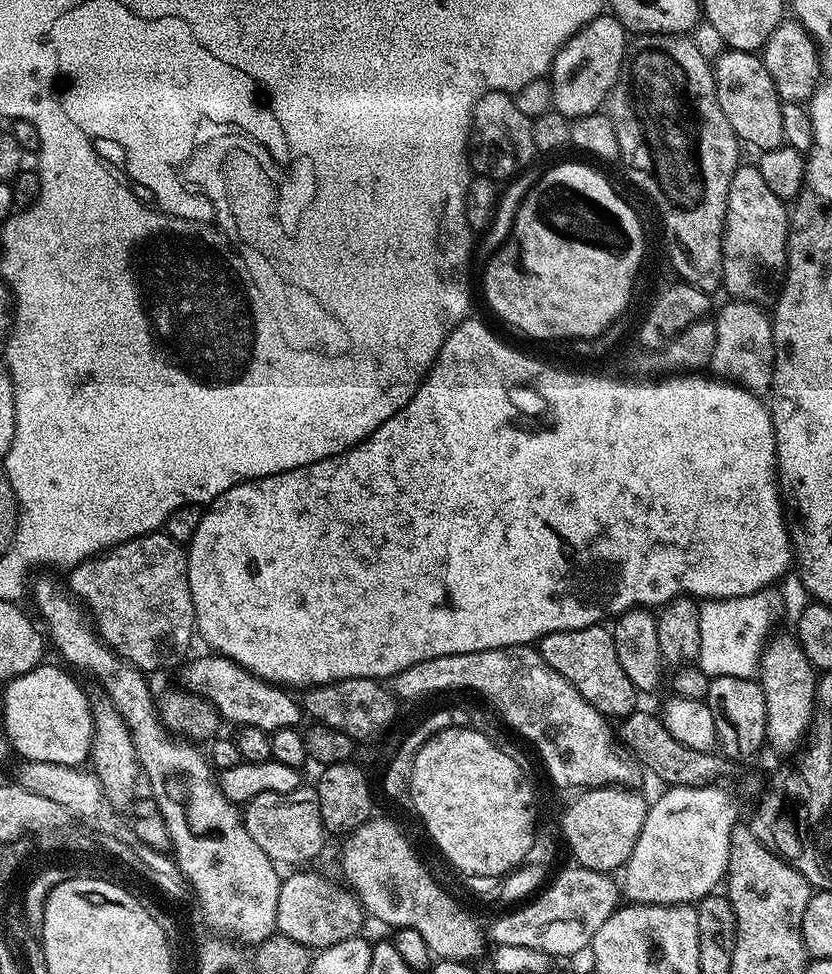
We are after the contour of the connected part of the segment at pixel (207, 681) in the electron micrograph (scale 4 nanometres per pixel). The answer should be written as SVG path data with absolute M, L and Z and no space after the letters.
M207 654L197 660L189 659L183 665L183 687L190 692L197 692L206 698L218 710L221 721L228 720L235 726L258 726L269 734L277 732L280 728L296 728L299 725L302 708L291 696L291 691L285 690L279 684L270 684L260 676L247 672L240 664L236 664L223 654Z

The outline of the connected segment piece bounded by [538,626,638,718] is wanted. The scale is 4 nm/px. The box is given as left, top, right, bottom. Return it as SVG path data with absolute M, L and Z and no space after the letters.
M604 626L551 632L538 641L540 657L551 668L558 670L562 678L569 680L600 712L609 718L623 718L637 711L638 693L636 687L622 670L622 662L618 662L618 650L614 650L611 631Z

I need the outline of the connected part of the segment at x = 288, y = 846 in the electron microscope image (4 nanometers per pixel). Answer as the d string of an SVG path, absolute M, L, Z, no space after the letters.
M301 786L286 794L258 794L248 801L242 815L250 838L254 838L254 842L258 842L258 846L262 846L265 854L277 865L307 865L304 863L314 859L324 848L326 829L322 822L315 787Z

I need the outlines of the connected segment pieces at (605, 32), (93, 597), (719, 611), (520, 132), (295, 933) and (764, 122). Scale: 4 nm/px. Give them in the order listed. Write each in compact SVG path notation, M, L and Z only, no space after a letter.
M611 14L595 16L581 32L571 36L552 59L550 79L553 109L569 118L601 111L620 76L629 43L629 33Z
M163 531L135 536L125 544L117 544L99 556L83 560L71 569L69 576L72 577L66 580L67 587L71 595L90 613L101 640L141 672L153 674L159 668L172 668L189 655L188 647L192 644L192 636L194 640L196 627L196 607L190 594L188 558L185 549Z
M776 590L755 592L749 596L731 596L729 600L704 600L700 604L700 654L698 667L709 678L714 676L757 675L760 655L765 650L772 628L772 611L780 604Z
M488 92L472 111L472 134L468 137L470 168L477 176L488 176L503 182L507 176L520 172L532 156L537 155L532 133L532 121L518 110L515 99L507 92Z
M292 870L289 876L285 875L280 882L278 890L278 914L276 915L276 927L279 935L302 943L311 950L321 950L334 946L344 939L350 939L361 935L360 927L364 924L366 913L355 892L349 890L343 883L335 884L328 876L320 872L304 872L308 870Z
M725 50L715 57L714 75L716 101L722 106L722 114L726 114L726 122L730 122L737 140L760 152L781 147L784 144L782 101L763 59L755 52Z

